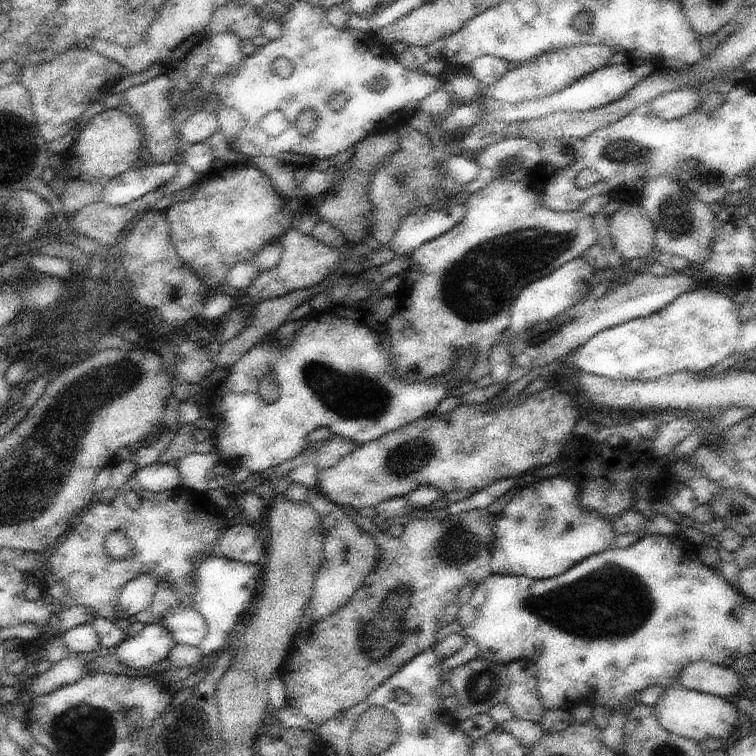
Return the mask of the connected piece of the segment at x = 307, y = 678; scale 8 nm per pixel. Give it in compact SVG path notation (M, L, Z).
M473 509L464 513L451 511L444 520L438 520L438 518L428 515L425 518L410 520L405 531L398 538L391 538L388 534L381 532L371 519L358 515L354 522L361 530L364 530L375 539L376 545L380 550L379 561L374 572L366 578L365 584L341 610L339 609L325 620L314 621L308 626L308 629L300 629L296 632L296 637L290 646L288 654L286 654L286 659L280 664L277 671L285 685L288 706L318 726L325 724L334 716L340 715L343 711L349 710L355 705L362 703L366 698L369 698L369 695L376 691L376 688L379 688L386 680L389 680L398 670L401 670L414 658L423 654L428 648L431 648L436 643L434 635L442 628L440 627L440 620L444 617L446 608L452 602L455 602L456 597L460 594L460 590L471 581L475 581L477 585L480 585L493 574L491 570L491 551L495 542L497 528L495 516L486 509Z

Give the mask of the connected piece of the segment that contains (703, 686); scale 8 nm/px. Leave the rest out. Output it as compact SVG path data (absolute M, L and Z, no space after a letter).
M697 661L682 670L678 685L689 690L733 700L739 695L744 683L743 676L740 676L735 669L734 666Z

